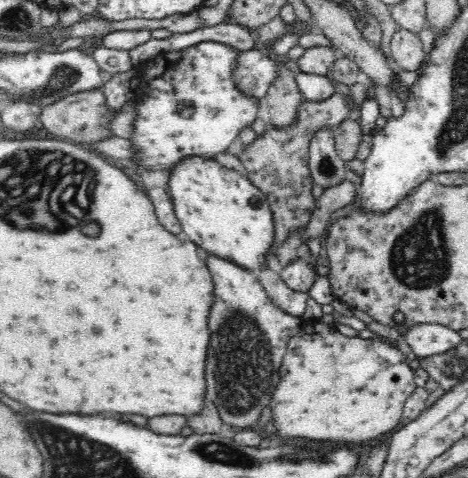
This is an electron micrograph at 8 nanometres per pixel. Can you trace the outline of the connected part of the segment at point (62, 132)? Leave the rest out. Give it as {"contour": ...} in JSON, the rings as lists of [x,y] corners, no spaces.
{"contour":[[[103,88],[87,89],[63,96],[60,100],[55,100],[54,104],[43,107],[39,114],[39,128],[46,130],[51,136],[68,138],[70,142],[87,147],[115,137],[110,122],[116,118],[118,112],[107,104]]]}

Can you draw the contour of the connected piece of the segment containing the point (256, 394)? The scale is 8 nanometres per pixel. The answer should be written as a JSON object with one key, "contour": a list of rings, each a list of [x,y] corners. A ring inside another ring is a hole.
{"contour":[[[201,253],[211,272],[214,298],[208,312],[208,399],[216,403],[223,422],[238,429],[251,428],[269,404],[278,382],[278,367],[286,343],[298,333],[302,320],[277,307],[250,269],[214,253]]]}

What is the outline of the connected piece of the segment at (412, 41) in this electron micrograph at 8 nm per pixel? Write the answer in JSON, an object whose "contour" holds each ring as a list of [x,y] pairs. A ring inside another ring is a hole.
{"contour":[[[398,27],[391,40],[391,59],[396,69],[415,71],[424,56],[419,33]]]}

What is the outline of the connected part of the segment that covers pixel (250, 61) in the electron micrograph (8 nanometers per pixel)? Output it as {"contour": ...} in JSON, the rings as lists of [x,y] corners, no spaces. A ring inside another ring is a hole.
{"contour":[[[255,49],[238,51],[232,68],[232,83],[242,94],[260,100],[270,88],[274,76],[275,58]]]}

